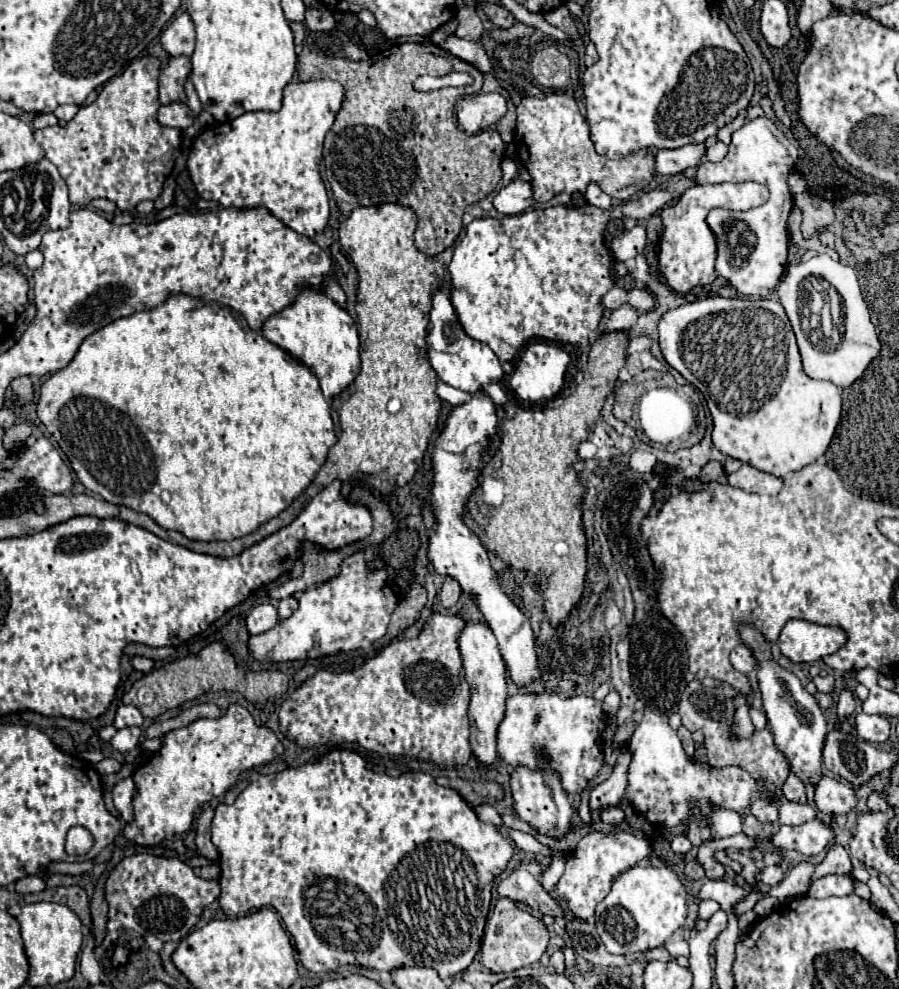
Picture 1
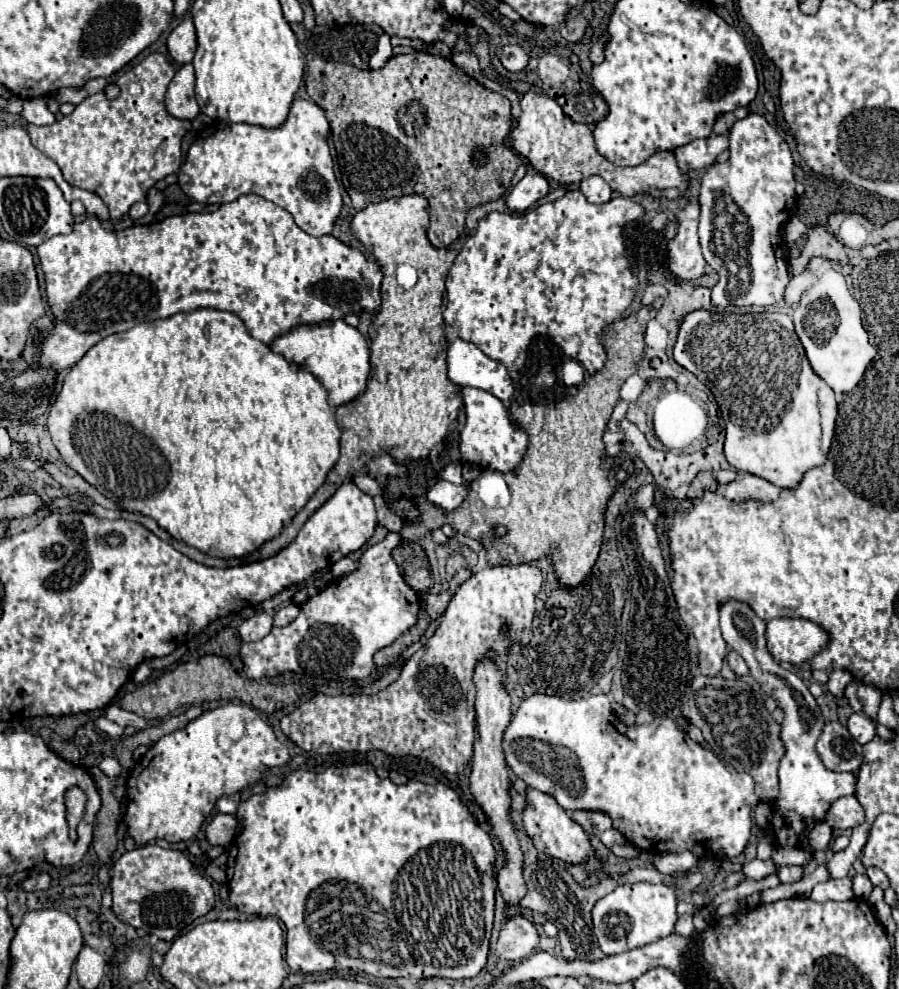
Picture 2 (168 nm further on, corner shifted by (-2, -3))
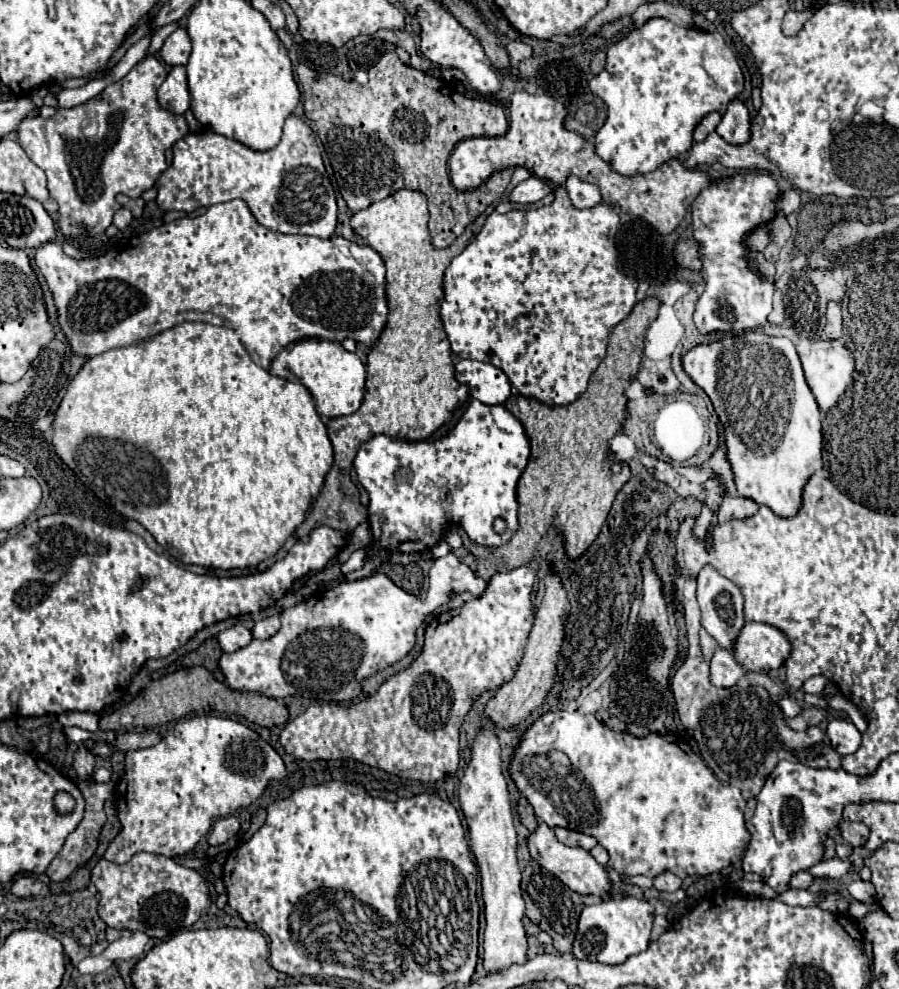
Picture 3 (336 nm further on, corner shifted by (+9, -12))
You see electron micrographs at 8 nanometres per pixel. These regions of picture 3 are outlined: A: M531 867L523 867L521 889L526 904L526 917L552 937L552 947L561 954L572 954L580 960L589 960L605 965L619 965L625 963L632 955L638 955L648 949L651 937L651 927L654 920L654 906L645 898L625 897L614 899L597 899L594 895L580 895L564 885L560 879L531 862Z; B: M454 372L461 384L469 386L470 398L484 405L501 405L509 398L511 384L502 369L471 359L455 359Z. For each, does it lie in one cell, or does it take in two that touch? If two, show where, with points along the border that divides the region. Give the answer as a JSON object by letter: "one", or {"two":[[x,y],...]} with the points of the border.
{"A":{"two":[[598,900],[586,905],[580,911],[572,940],[571,952]]},"B":"one"}

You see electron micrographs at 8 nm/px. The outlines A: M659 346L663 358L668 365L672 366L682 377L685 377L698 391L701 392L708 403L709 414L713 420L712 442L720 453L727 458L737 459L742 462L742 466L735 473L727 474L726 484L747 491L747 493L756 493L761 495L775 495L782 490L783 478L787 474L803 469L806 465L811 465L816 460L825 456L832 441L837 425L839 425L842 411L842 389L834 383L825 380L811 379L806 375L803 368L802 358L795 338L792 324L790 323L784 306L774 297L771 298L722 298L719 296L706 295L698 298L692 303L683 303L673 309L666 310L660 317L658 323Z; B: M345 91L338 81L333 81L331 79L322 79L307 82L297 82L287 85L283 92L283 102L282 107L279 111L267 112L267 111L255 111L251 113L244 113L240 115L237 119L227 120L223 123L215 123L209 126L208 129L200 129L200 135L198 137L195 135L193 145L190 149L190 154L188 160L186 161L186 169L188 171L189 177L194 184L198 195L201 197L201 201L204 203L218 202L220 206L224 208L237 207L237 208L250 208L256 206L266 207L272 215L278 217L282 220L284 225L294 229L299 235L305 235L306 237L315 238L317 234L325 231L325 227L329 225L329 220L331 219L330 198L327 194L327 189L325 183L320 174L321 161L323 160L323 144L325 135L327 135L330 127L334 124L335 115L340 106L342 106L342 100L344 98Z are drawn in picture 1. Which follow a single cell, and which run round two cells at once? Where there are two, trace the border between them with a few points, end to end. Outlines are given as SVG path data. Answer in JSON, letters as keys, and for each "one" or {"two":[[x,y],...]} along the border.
{"A":{"two":[[742,463],[745,462],[782,478]]},"B":"one"}

